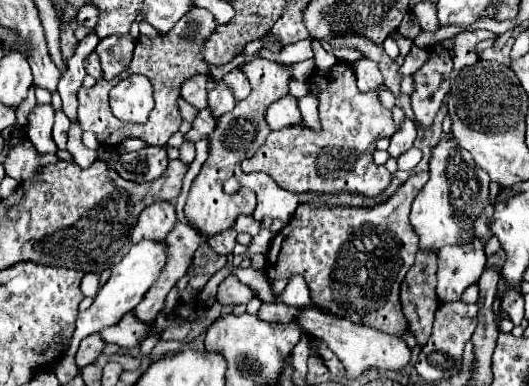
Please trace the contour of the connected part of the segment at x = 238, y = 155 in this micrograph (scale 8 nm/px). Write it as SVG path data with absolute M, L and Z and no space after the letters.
M258 58L258 60L252 60L252 62L242 66L246 78L252 84L252 92L246 100L238 102L232 112L218 118L218 124L216 124L214 132L208 136L208 140L210 140L208 160L204 162L196 180L192 182L190 196L188 196L186 206L184 206L184 212L186 212L188 220L198 228L200 234L212 236L212 234L224 232L224 230L232 228L234 220L240 214L252 214L254 212L256 194L252 190L242 188L234 194L226 194L222 186L228 178L234 176L234 166L238 162L242 162L244 158L250 158L250 154L254 154L262 146L262 142L266 142L268 134L272 132L268 122L266 122L268 106L272 102L276 102L280 96L288 94L290 80L294 80L294 78L296 80L306 80L314 72L314 68L316 68L314 60L304 60L304 62L284 66L280 62L272 62L272 60L266 60L266 58Z

